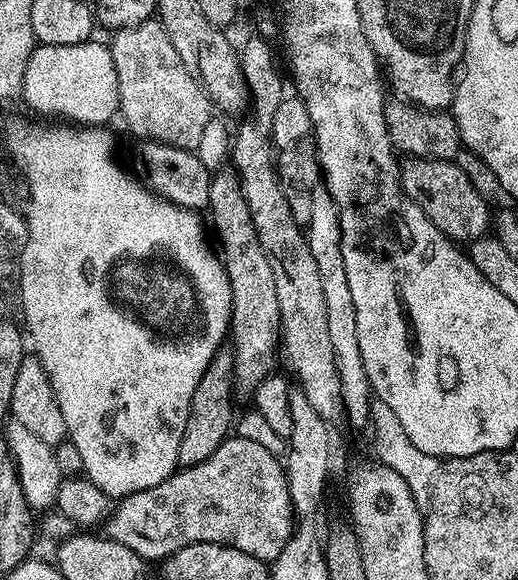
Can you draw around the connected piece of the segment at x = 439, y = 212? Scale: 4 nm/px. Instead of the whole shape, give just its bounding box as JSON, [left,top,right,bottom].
[399,156,491,243]

